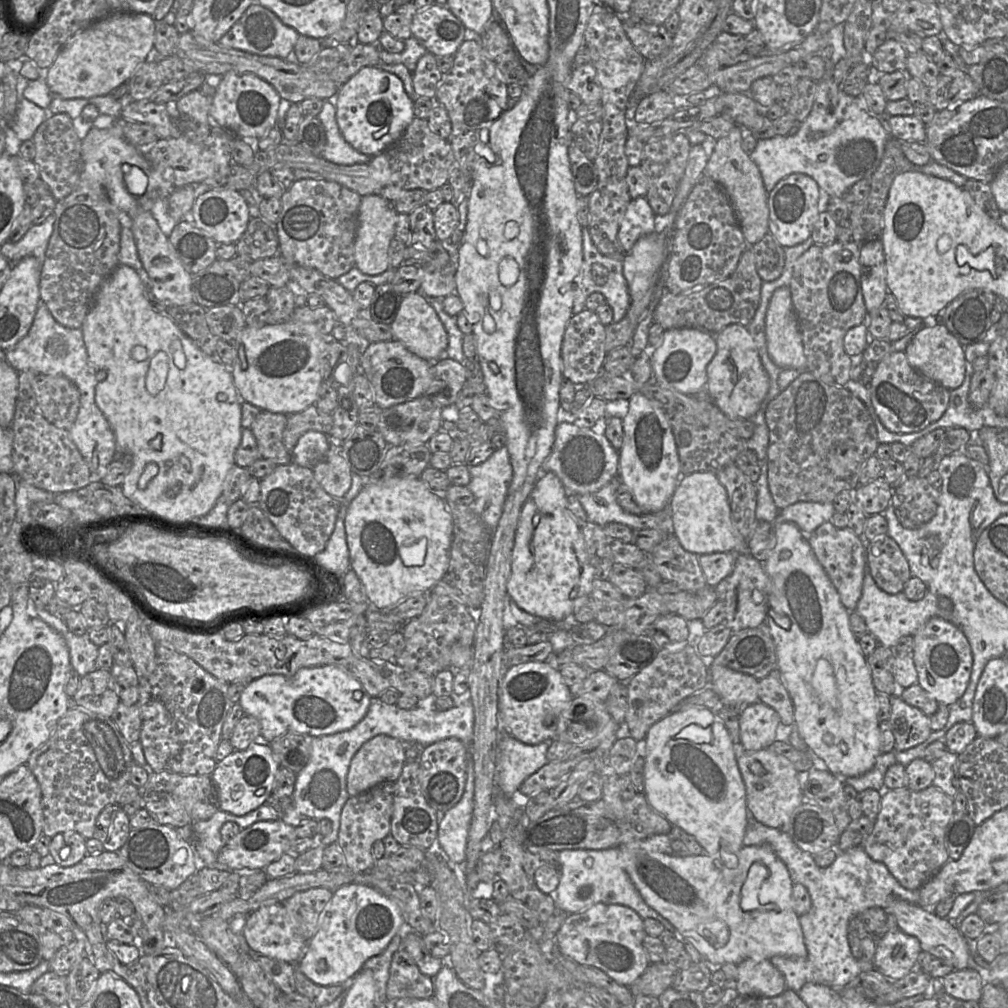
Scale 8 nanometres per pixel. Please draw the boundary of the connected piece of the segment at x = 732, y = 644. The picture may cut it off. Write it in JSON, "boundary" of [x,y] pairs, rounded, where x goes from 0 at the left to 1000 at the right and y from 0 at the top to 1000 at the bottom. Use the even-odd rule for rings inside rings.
{"boundary":[[[760,617],[727,627],[706,660],[742,669],[752,676],[771,663],[769,640]]]}

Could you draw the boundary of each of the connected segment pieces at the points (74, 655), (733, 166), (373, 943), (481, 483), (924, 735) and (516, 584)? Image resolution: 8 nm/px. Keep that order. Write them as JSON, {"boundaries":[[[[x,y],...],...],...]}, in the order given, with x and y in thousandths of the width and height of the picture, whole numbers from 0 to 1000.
{"boundaries":[[[[37,604],[39,613],[47,618],[63,634],[69,652],[70,661],[76,666],[79,672],[95,664],[95,654],[98,642],[90,637],[87,627],[82,630],[71,628],[64,617],[47,605]]],[[[731,125],[721,135],[710,139],[699,173],[713,182],[722,192],[741,243],[746,245],[763,231],[762,192],[755,171],[745,155],[737,148],[737,142],[736,129]]],[[[347,876],[334,881],[320,903],[312,930],[295,955],[313,976],[344,977],[368,949],[379,945],[400,917],[395,899],[370,880]]],[[[502,442],[478,459],[465,462],[466,478],[463,481],[470,497],[465,502],[487,528],[492,524],[498,510],[509,467]]],[[[884,691],[882,720],[888,732],[888,745],[898,745],[918,736],[924,728],[924,711],[897,696],[893,691]]],[[[542,468],[537,470],[532,476],[523,496],[521,497],[516,507],[514,519],[511,526],[511,532],[510,532],[510,541],[509,541],[508,556],[507,556],[507,567],[503,576],[503,589],[506,592],[506,594],[514,600],[516,604],[520,605],[521,607],[529,611],[544,616],[558,616],[562,612],[568,611],[568,607],[572,605],[578,598],[580,598],[582,593],[584,592],[587,585],[587,579],[590,574],[589,564],[584,558],[583,551],[580,545],[578,530],[576,528],[575,523],[571,519],[570,515],[568,514],[566,508],[563,503],[563,491],[564,489],[559,482],[556,475],[550,469]]]]}

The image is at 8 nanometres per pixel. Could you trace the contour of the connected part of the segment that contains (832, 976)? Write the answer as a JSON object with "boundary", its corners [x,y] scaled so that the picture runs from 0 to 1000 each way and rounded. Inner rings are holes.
{"boundary":[[[744,810],[740,818],[737,839],[746,838],[764,839],[779,857],[786,876],[796,877],[801,882],[805,892],[804,903],[800,907],[793,909],[801,948],[799,950],[777,948],[768,948],[765,950],[766,956],[778,968],[780,981],[782,982],[793,985],[795,980],[803,974],[815,976],[829,983],[835,983],[842,977],[848,976],[848,973],[854,966],[867,961],[867,956],[866,953],[850,953],[846,949],[841,934],[844,912],[864,900],[880,901],[889,892],[904,897],[911,897],[913,890],[912,884],[901,883],[894,879],[876,856],[867,854],[861,849],[855,838],[843,844],[832,845],[823,859],[814,861],[811,859],[808,849],[795,843],[779,822],[762,820]]]}

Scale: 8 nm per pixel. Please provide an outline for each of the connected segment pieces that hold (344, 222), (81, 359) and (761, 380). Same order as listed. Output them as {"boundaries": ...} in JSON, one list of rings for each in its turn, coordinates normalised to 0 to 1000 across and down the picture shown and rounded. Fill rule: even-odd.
{"boundaries":[[[[297,178],[282,188],[274,221],[277,251],[287,262],[315,268],[334,278],[352,261],[352,237],[358,194],[333,181]]],[[[40,301],[28,331],[13,344],[6,347],[5,357],[16,368],[31,368],[46,372],[78,373],[82,388],[96,383],[95,367],[90,362],[82,336],[81,326],[59,321],[44,301]]],[[[720,323],[710,332],[710,350],[701,364],[703,396],[724,416],[746,415],[764,385],[764,375],[753,353],[742,324]]]]}

